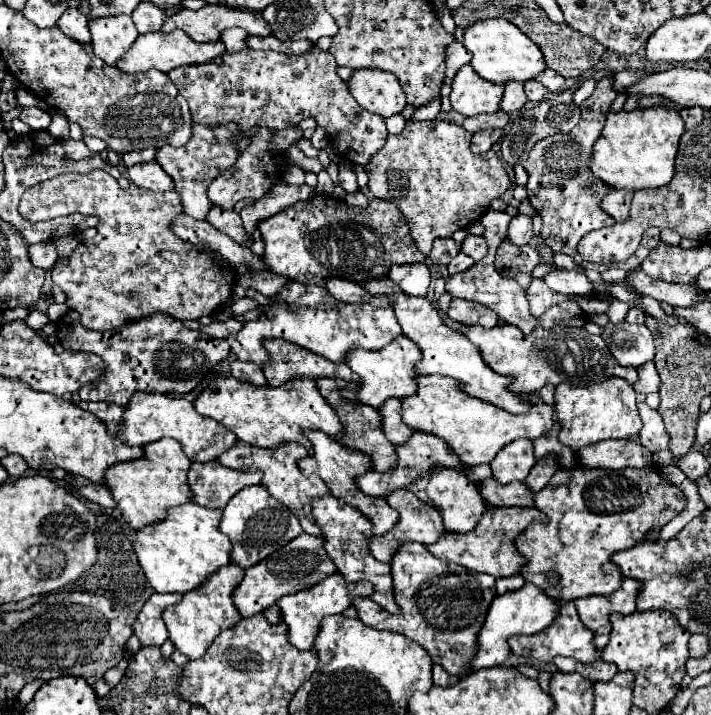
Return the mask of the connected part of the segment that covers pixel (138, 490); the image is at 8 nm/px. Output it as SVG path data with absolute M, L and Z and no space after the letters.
M159 439L155 443L145 445L143 449L143 459L117 463L105 473L105 485L111 487L113 499L117 501L123 519L133 529L147 527L149 523L159 523L161 519L165 519L169 507L193 501L193 491L187 483L191 459L185 455L181 443L177 443L175 439Z

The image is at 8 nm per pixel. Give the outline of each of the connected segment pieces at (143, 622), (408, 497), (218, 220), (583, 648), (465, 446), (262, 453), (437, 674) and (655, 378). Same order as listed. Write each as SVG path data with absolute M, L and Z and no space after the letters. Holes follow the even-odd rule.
M153 593L139 611L133 629L143 647L161 647L167 641L167 627L163 623L163 611L183 599L177 593Z
M407 489L393 491L393 493L387 497L387 503L389 503L393 509L399 511L401 519L399 519L399 523L397 523L389 533L385 533L385 535L381 535L381 537L373 537L373 539L369 541L371 555L373 555L377 561L381 561L381 563L391 563L391 561L393 561L393 555L397 553L397 549L399 549L403 543L419 541L419 543L423 543L423 545L431 545L431 543L435 543L441 535L447 533L447 531L445 531L445 525L441 523L439 511L437 511L433 505L423 503L421 499L417 499L411 491L407 491ZM373 545L375 545L375 553L373 553Z
M213 205L211 211L209 211L209 215L207 215L207 221L213 227L217 227L221 233L225 233L231 239L235 239L237 243L251 241L251 235L245 231L245 227L241 223L241 217L235 211L225 211L225 209Z
M563 601L563 603L561 603L561 615L559 615L559 619L557 619L551 627L543 629L543 631L537 633L537 635L531 635L531 637L523 637L523 635L511 637L511 639L509 639L509 647L511 647L511 651L513 651L515 655L533 657L533 659L543 661L543 663L553 661L557 655L573 657L573 659L577 659L577 661L581 661L581 663L593 663L593 661L599 659L599 651L597 651L597 647L595 647L595 643L593 643L593 637L595 637L595 635L581 623L575 605L573 605L571 601Z
M421 375L417 377L417 393L403 399L403 421L417 431L437 435L445 439L445 443L461 457L461 461L469 467L491 463L501 447L507 443L525 437L525 439L539 439L545 435L555 423L553 405L547 405L537 393L523 393L523 399L531 401L531 409L525 415L509 415L499 407L485 403L477 397L467 395L461 391L461 385L455 379L439 377L439 375Z
M239 441L235 447L227 449L223 455L219 455L217 461L225 467L239 469L239 471L257 471L257 469L261 469L263 471L261 485L265 485L277 501L281 501L285 507L289 507L297 515L297 519L301 521L301 527L303 527L305 533L319 537L321 531L319 531L317 523L313 523L313 513L311 513L309 503L311 503L311 499L331 495L331 491L329 491L329 487L325 487L325 483L319 477L301 475L299 467L297 467L297 461L303 459L303 457L307 457L307 449L297 445L297 443L285 443L277 449L257 449L257 447L251 447L243 441Z
M433 665L433 683L439 687L449 687L459 681L459 675L449 675L441 665Z
M645 363L645 365L637 367L637 373L639 373L639 379L637 379L637 383L633 383L633 389L639 395L655 393L659 389L659 375L657 375L653 363Z

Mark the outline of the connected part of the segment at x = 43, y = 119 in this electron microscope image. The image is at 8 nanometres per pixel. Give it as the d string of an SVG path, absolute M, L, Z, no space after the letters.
M23 107L19 119L25 121L33 131L47 131L51 123L51 115L39 107Z

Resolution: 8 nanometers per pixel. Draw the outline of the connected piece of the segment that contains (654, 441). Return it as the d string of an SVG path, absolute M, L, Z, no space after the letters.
M639 403L639 415L643 421L643 429L639 433L641 445L651 453L659 453L669 449L669 433L663 427L663 419L657 409L651 409L647 403Z

